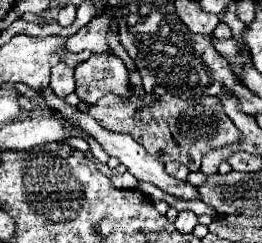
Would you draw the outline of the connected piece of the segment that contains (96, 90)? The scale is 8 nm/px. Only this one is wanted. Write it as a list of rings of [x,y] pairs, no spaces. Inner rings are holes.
[[[114,53],[92,55],[88,61],[80,63],[74,69],[74,75],[76,93],[86,103],[98,101],[108,91],[114,91],[118,95],[126,95],[130,91],[126,65]]]

